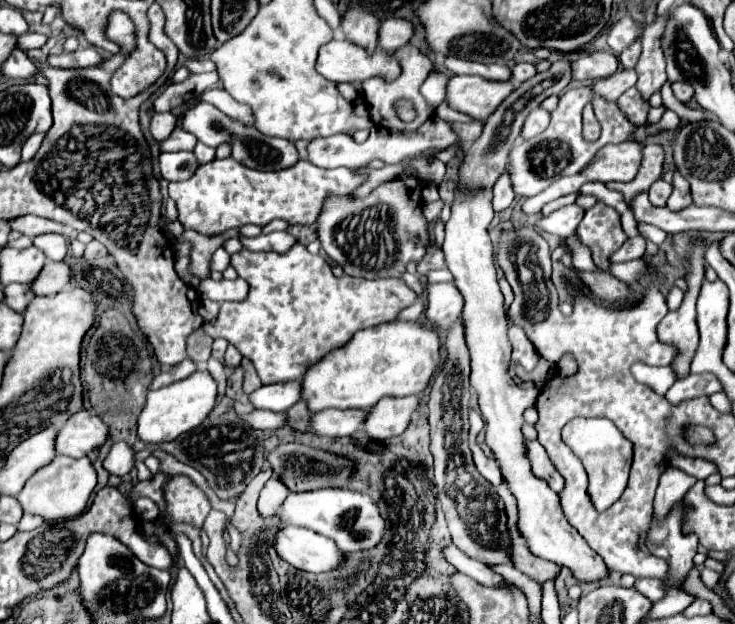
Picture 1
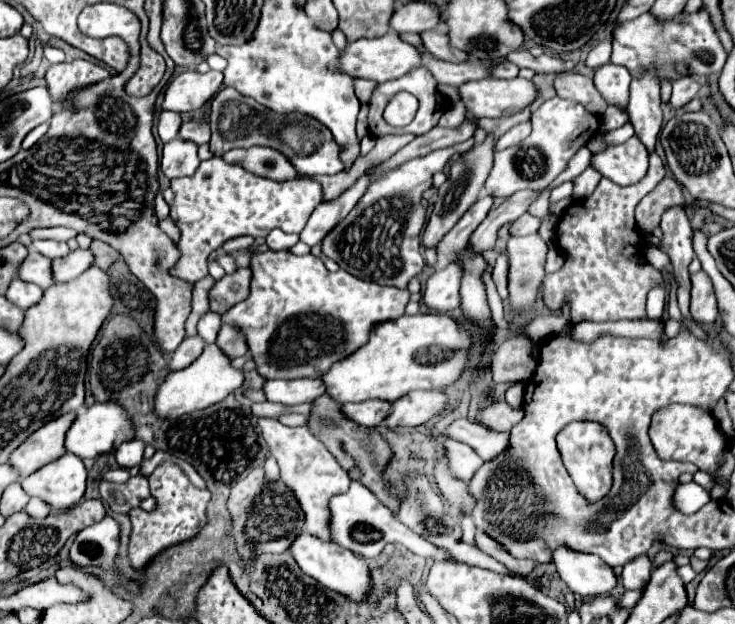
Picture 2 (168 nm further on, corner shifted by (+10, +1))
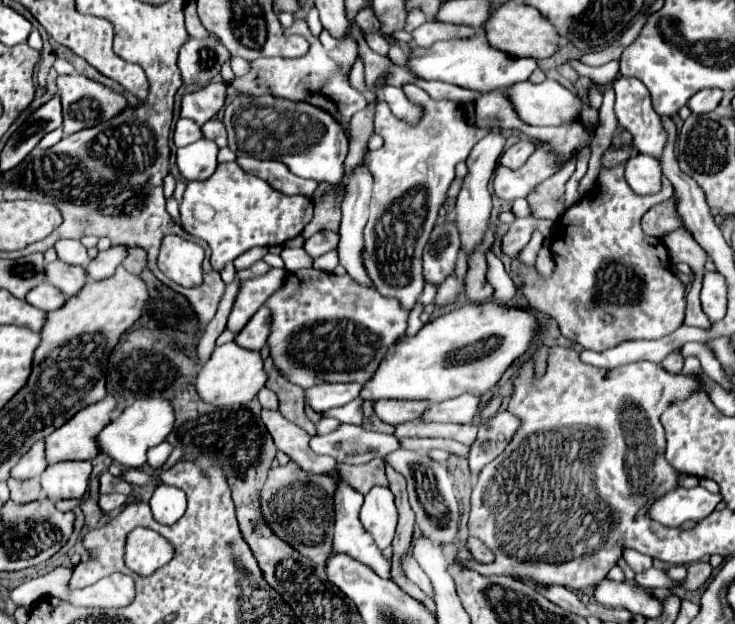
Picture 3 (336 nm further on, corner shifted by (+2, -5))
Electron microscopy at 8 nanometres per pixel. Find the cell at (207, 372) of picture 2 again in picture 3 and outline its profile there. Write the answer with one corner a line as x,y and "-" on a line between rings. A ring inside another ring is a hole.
226,343
214,349
212,357
202,365
198,371
198,381
196,381
196,393
204,403
222,407
222,405
244,405
256,397
256,393
264,387
266,383
266,373
262,367
260,353
242,349
240,345

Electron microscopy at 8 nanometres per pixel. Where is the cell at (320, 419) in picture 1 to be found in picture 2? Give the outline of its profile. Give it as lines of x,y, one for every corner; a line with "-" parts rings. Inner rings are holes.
366,399
366,401
358,401
358,403
344,403
342,409
356,423
366,425
366,427
376,427
388,417
392,403
382,401
382,399

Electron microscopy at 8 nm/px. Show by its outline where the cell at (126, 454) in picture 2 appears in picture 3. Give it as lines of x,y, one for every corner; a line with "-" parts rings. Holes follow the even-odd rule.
166,441
160,443
160,445
156,445
156,447
152,447
152,449
148,451
148,465
154,467
154,469
160,469
162,463
168,459
170,451
172,451
172,445
166,443

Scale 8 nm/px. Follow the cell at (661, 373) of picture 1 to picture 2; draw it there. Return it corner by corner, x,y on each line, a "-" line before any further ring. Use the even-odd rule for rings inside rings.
704,271
692,273
692,303
690,311
692,317
700,323
712,323
718,317
718,305
716,305
716,295
712,291
712,281

